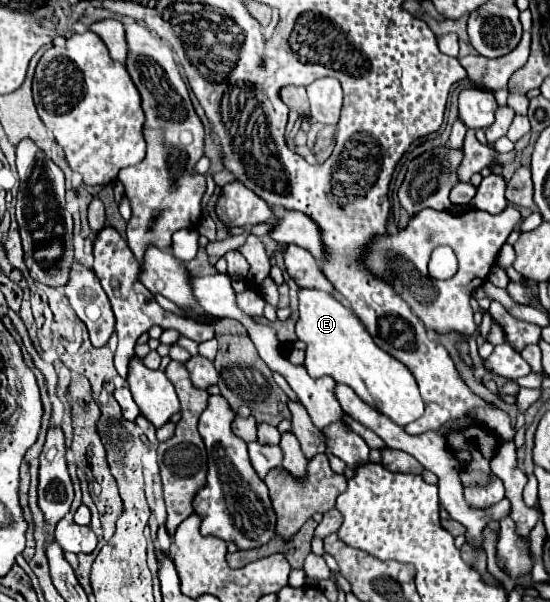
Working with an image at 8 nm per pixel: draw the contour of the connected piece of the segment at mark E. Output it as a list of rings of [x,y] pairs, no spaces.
[[[300,289],[298,311],[300,319],[296,323],[296,335],[308,345],[304,367],[310,377],[328,375],[336,383],[352,387],[362,401],[376,407],[400,427],[422,417],[424,403],[418,393],[414,375],[404,363],[390,357],[372,341],[370,333],[362,327],[360,319],[350,307],[340,303],[330,293]]]

